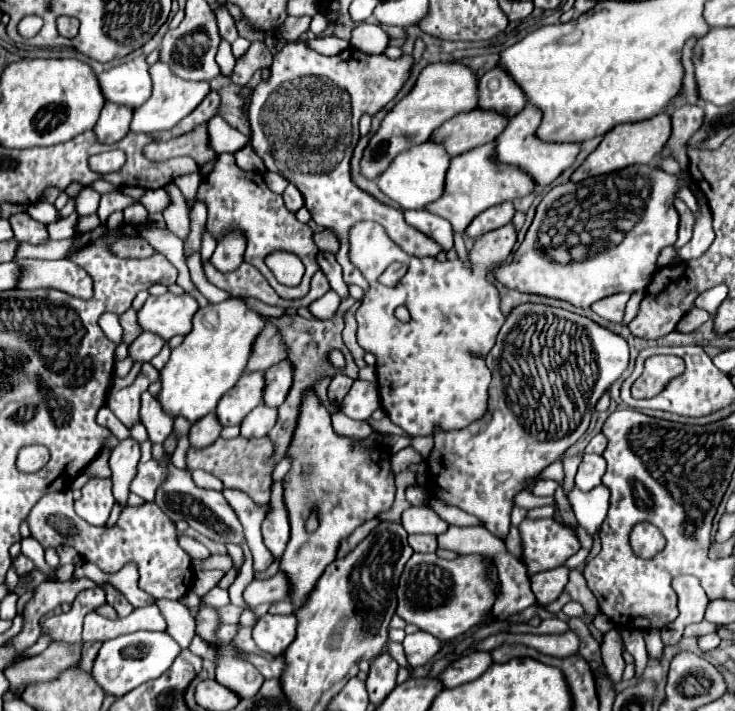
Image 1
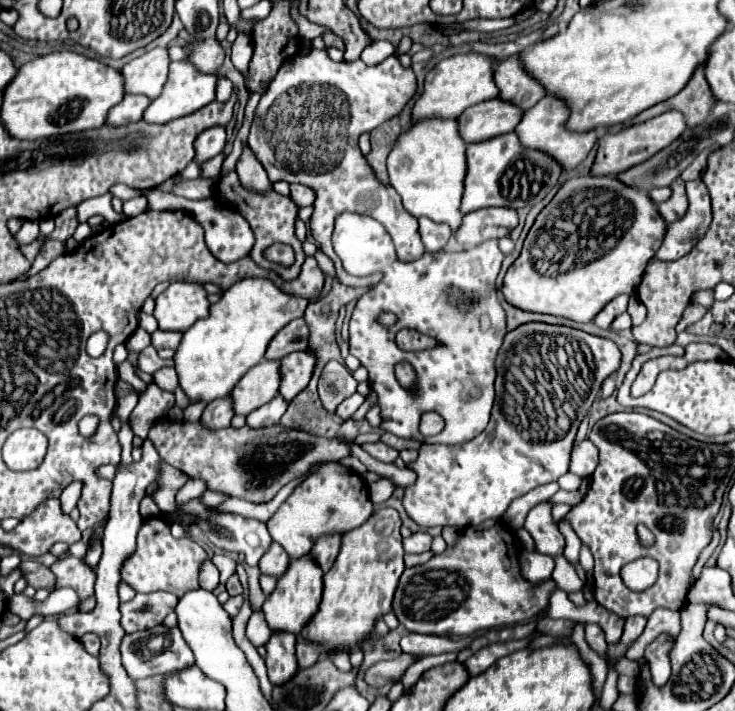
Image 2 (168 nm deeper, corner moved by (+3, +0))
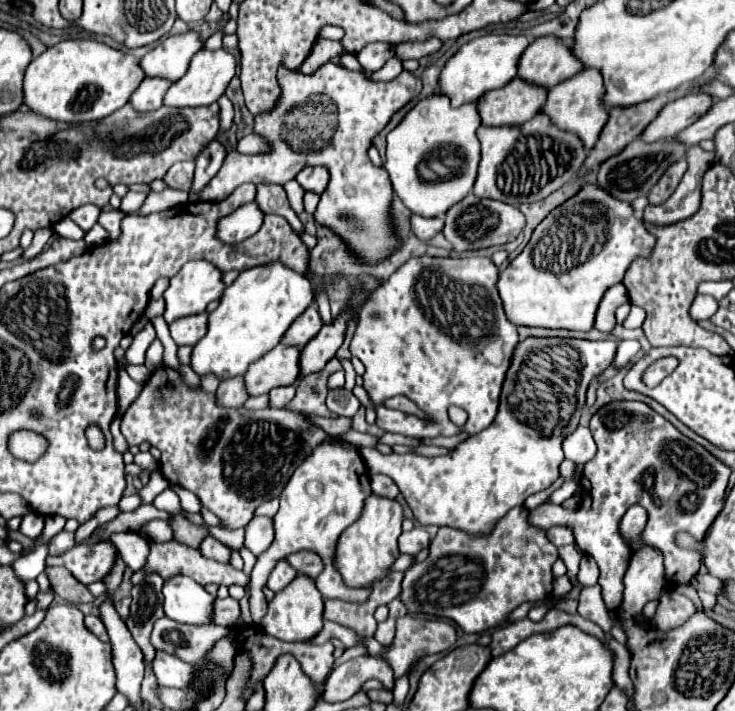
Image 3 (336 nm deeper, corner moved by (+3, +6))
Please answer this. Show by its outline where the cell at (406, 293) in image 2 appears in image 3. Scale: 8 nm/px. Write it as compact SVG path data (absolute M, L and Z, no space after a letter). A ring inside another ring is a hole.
M422 256L422 258L412 258L412 260L408 260L408 262L406 262L404 266L400 266L378 290L374 290L374 294L370 296L370 300L364 304L364 308L362 308L360 314L358 314L358 328L356 328L354 340L352 340L352 344L350 344L350 352L352 352L352 356L356 356L356 358L366 366L366 372L364 372L364 376L362 376L362 378L364 378L364 390L368 392L370 402L374 404L376 424L378 424L382 430L424 440L424 438L436 438L436 436L454 436L454 434L458 434L460 430L464 430L464 432L468 432L468 434L478 434L478 432L482 432L484 428L488 428L488 426L494 422L496 412L498 412L502 382L504 382L504 378L506 378L506 368L510 368L510 356L514 354L514 348L518 346L518 340L520 340L520 338L518 338L518 332L516 332L516 326L514 326L514 324L506 318L506 314L504 314L502 300L500 300L498 290L496 290L496 280L498 280L498 268L492 264L490 258L430 258L430 256ZM372 312L374 312L374 314L372 314ZM464 312L474 312L474 318L470 320ZM476 312L486 312L486 334L484 334L484 330L478 330L478 328L476 328L476 322L474 322L474 320L476 320ZM492 342L500 344L500 348L502 348L500 352L502 352L504 360L502 360L500 364L498 364L498 362L494 364L494 362L486 356L486 350L490 348ZM392 396L406 396L406 398L414 400L420 410L428 412L428 414L434 418L434 422L428 424L428 422L422 422L422 420L416 418L416 416L404 414L404 412L400 412L400 410L390 410L390 408L386 408L386 406L384 406L384 400L388 400L388 398L392 398ZM450 406L458 406L458 408L464 408L464 410L466 410L468 422L466 422L464 428L458 428L454 422L450 422L450 418L448 418L448 408L450 408ZM378 408L380 408L382 412L378 412Z

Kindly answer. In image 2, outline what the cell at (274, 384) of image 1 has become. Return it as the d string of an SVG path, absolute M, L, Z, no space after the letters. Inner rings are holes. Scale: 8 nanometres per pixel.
M292 352L280 360L282 366L282 382L278 394L290 402L302 388L306 388L312 370L314 370L314 356L310 352Z

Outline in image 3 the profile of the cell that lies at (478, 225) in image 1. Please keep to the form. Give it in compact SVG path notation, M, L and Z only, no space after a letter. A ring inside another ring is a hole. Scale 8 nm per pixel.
M468 194L464 200L454 204L450 212L446 212L446 224L442 228L442 234L456 252L466 252L466 250L482 250L490 246L504 246L516 240L516 236L524 230L524 226L526 226L526 218L516 206Z

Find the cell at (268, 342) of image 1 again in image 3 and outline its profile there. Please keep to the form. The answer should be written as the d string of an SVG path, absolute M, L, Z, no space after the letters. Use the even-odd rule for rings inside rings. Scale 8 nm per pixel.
M310 304L310 308L288 328L288 332L282 338L282 344L304 348L322 328L322 318L318 314L318 306Z

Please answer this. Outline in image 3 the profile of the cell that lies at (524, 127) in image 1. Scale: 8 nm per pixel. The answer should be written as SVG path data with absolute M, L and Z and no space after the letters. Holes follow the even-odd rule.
M586 68L582 72L578 72L578 76L572 76L570 80L564 80L562 84L558 84L558 88L550 88L548 100L544 110L552 122L568 132L574 132L582 138L586 150L594 148L606 120L608 120L608 110L604 104L604 80L602 74L596 68Z

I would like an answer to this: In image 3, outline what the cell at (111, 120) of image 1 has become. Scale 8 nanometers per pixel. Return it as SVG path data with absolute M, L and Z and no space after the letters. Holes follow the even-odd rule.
M144 78L142 84L138 86L138 90L132 94L130 104L134 106L134 110L138 112L150 112L150 110L158 110L162 106L164 94L170 88L170 80L162 80L162 78Z

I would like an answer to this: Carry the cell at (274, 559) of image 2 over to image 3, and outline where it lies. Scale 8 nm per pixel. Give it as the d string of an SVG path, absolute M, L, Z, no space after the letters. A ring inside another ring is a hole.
M280 560L276 564L276 568L272 570L270 578L268 578L268 588L272 592L280 592L282 588L286 588L298 574L294 572L294 568L290 568L290 564L286 564L286 560Z

